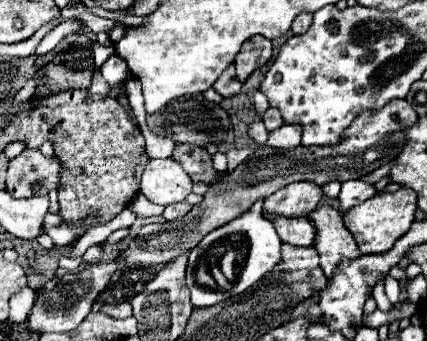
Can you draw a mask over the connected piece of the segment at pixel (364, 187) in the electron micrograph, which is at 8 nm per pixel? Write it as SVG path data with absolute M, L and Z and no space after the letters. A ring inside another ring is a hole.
M344 181L342 183L342 191L338 195L340 199L340 211L346 213L348 209L364 203L366 199L374 197L376 195L376 189L370 185L370 183L364 183L364 181Z

